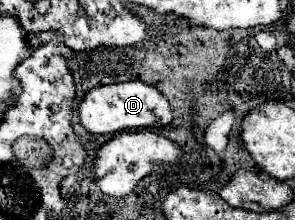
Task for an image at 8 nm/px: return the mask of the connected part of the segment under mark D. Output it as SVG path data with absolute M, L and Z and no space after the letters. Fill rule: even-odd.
M122 82L92 88L80 102L80 122L92 134L114 134L126 130L168 126L172 120L172 106L168 98L154 86L142 82Z

